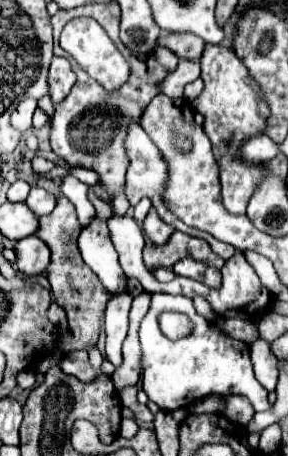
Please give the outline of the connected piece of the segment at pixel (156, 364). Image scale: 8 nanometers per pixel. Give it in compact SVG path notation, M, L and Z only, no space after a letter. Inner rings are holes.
M152 294L150 310L140 324L140 346L142 346L142 376L144 390L152 402L160 406L160 410L176 410L188 408L190 402L204 398L208 394L242 394L246 396L254 410L268 410L266 388L256 380L252 362L250 362L250 346L246 342L230 338L222 332L214 322L198 316L192 304L192 298L172 296L172 294ZM164 310L184 312L194 322L194 332L188 338L170 340L160 332L158 316Z

